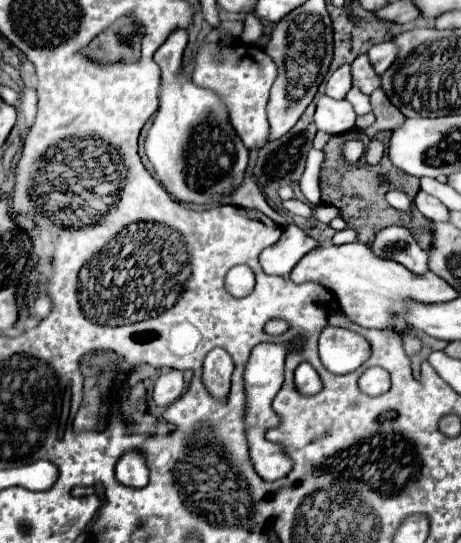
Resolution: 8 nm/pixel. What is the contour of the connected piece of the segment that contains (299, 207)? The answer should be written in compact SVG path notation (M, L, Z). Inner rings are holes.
M287 199L283 201L283 207L293 213L293 215L301 215L301 217L311 217L311 205L303 203L303 201L297 201L297 199Z

